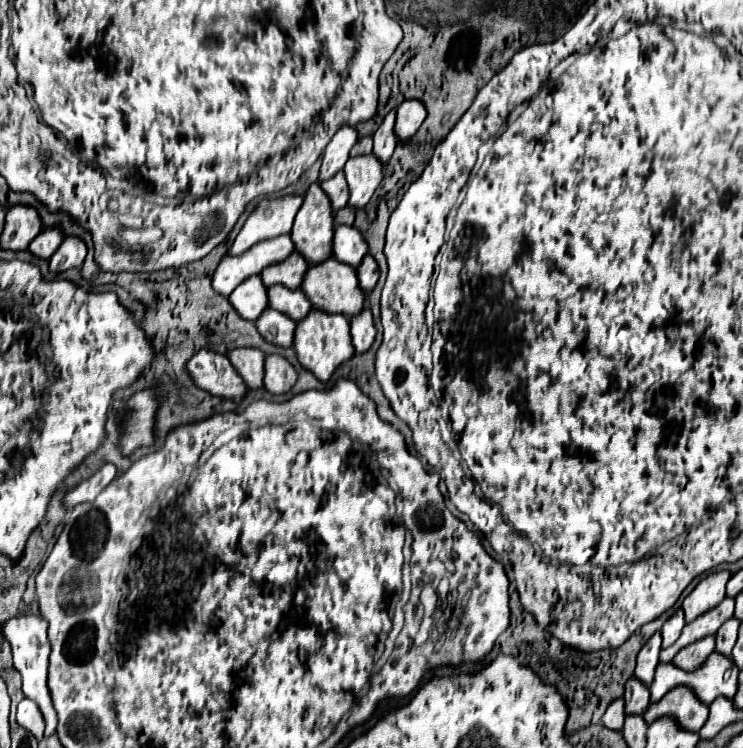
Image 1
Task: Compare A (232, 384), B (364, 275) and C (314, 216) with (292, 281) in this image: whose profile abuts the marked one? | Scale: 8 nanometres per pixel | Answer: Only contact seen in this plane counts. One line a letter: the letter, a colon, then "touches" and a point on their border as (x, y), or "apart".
A: apart
B: apart
C: touches (302, 257)

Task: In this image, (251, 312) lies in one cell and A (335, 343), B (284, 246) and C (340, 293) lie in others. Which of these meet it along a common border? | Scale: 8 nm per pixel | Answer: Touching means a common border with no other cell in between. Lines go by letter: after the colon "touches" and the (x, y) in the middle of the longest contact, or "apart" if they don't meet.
A: apart
B: touches (242, 282)
C: apart

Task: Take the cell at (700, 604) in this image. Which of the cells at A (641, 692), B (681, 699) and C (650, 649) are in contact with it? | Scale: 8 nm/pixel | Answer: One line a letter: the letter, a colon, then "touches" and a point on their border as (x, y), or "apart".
A: apart
B: apart
C: apart

